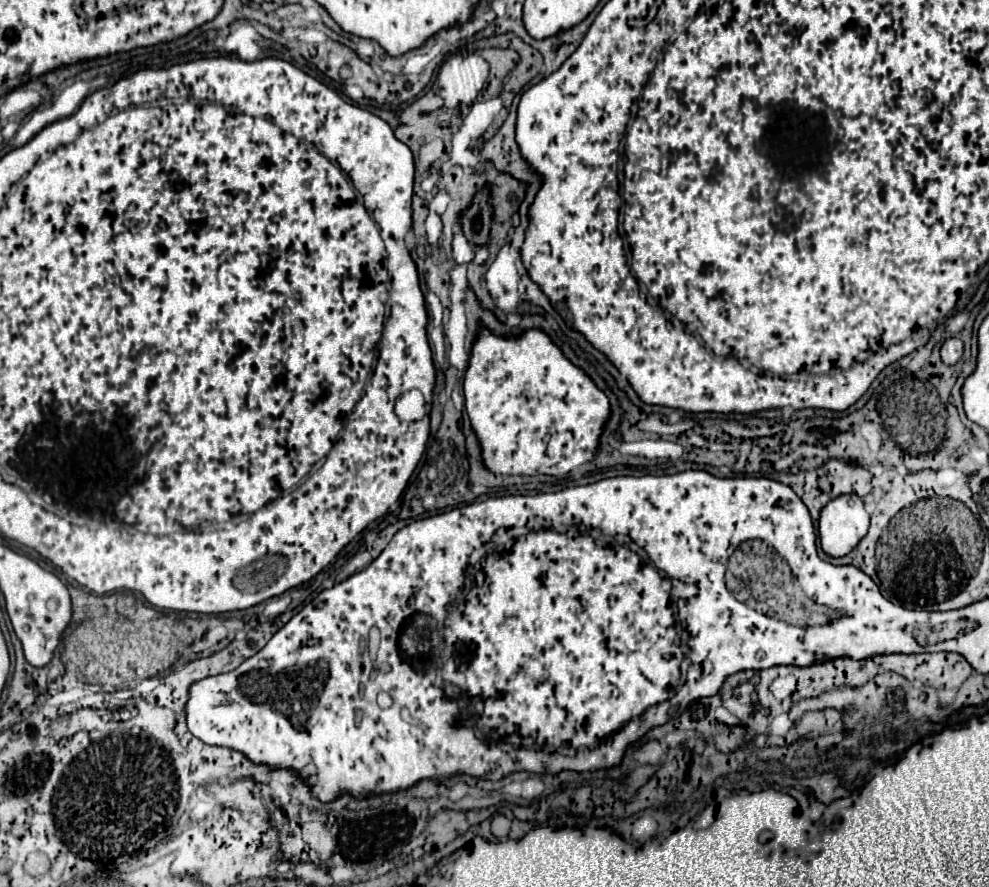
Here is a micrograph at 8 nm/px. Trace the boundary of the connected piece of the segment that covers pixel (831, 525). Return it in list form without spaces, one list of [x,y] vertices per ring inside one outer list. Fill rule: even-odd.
[[[854,494],[838,496],[820,514],[820,546],[830,558],[844,558],[860,544],[868,526],[864,502]]]

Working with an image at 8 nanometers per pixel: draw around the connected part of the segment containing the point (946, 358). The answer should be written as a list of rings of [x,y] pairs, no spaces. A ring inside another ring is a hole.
[[[950,338],[950,340],[946,340],[942,344],[940,352],[942,352],[942,362],[948,364],[948,366],[952,366],[952,364],[956,364],[962,358],[964,346],[962,346],[962,342],[958,338]]]

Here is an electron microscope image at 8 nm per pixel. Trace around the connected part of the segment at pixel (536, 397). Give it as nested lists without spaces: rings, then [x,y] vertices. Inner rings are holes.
[[[482,330],[472,346],[464,376],[464,398],[466,412],[482,446],[484,464],[494,474],[567,476],[570,470],[592,460],[598,436],[610,416],[604,392],[580,368],[568,362],[542,330],[526,330],[520,338],[498,338],[490,330]]]

